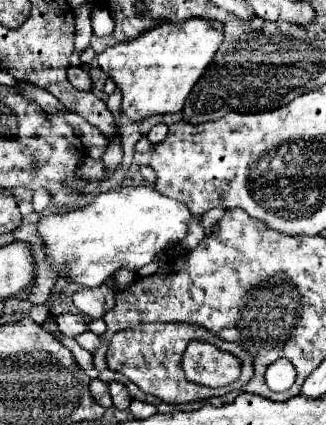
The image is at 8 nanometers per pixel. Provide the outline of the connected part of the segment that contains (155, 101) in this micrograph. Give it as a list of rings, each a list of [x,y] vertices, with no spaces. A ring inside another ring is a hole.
[[[189,19],[179,25],[159,25],[133,41],[107,47],[97,55],[97,65],[121,91],[123,113],[131,121],[141,121],[149,115],[181,111],[189,91],[215,57],[221,41],[223,25],[219,21]]]

